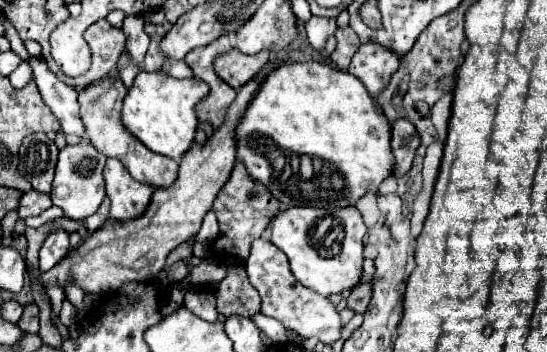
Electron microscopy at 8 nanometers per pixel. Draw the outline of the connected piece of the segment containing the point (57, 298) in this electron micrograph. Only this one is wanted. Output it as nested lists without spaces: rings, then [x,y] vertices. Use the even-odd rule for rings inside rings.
[[[48,287],[46,292],[50,298],[51,303],[51,318],[52,322],[55,324],[62,308],[63,300],[65,299],[65,292],[61,287]]]

